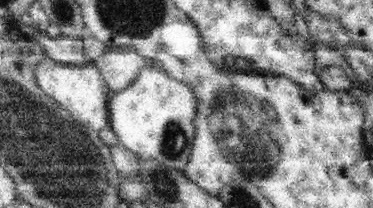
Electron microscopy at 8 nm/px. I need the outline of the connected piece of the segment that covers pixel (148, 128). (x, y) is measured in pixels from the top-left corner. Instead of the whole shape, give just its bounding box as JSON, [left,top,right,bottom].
[106,67,193,169]

